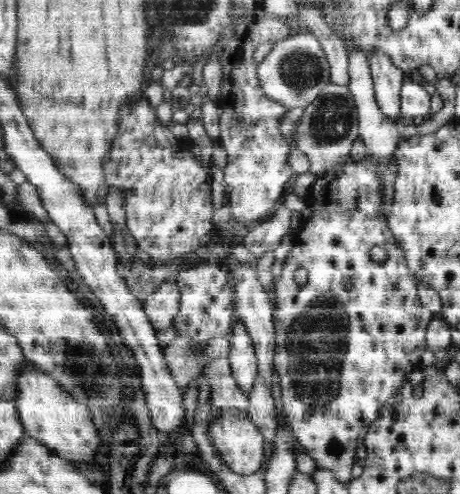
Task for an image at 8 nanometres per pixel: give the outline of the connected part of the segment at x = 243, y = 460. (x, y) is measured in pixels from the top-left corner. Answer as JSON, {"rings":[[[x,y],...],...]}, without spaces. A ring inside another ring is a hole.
{"rings":[[[222,410],[222,414],[210,423],[207,435],[211,443],[216,447],[220,458],[228,465],[228,468],[240,475],[254,474],[261,467],[265,458],[266,446],[265,437],[261,429],[254,422],[250,421],[246,414]]]}

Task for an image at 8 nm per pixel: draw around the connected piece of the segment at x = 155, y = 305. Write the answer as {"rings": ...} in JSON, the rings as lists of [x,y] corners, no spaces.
{"rings":[[[176,274],[170,275],[168,280],[142,302],[144,312],[156,332],[170,328],[172,318],[177,315],[180,307],[180,291],[176,278]]]}

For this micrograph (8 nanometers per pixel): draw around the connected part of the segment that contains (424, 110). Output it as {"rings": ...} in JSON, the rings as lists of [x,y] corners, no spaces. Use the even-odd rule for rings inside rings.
{"rings":[[[407,75],[402,82],[400,92],[401,116],[408,121],[432,118],[430,94],[422,88],[417,76]]]}

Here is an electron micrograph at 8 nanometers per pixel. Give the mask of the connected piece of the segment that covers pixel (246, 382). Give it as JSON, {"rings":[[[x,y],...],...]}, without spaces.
{"rings":[[[236,324],[232,328],[232,338],[230,338],[232,350],[229,354],[229,363],[233,372],[234,380],[242,392],[249,396],[257,376],[257,362],[254,356],[254,346],[252,338],[248,336],[246,328],[242,324]]]}

